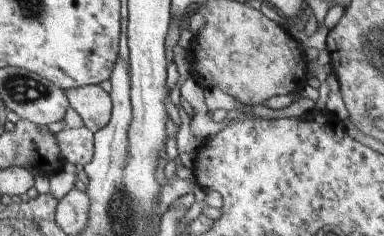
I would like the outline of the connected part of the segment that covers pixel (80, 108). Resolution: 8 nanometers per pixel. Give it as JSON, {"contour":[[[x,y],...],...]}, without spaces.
{"contour":[[[82,86],[65,92],[70,107],[78,113],[85,128],[96,133],[110,122],[112,100],[102,86]]]}

